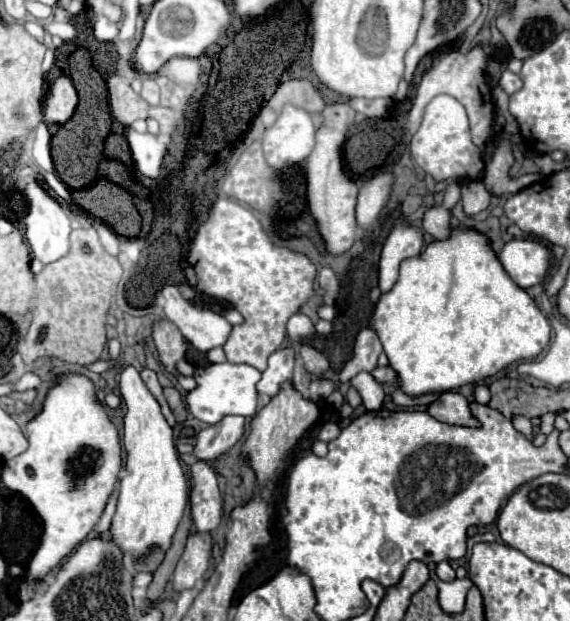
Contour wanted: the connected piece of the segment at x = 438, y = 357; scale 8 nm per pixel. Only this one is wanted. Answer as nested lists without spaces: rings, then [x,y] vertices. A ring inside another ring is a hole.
[[[451,227],[451,233],[447,239],[443,241],[431,241],[425,245],[425,249],[421,251],[421,255],[417,257],[409,257],[401,263],[401,273],[399,273],[399,279],[397,283],[393,285],[391,291],[383,293],[379,297],[379,303],[375,305],[375,313],[373,313],[373,329],[377,331],[381,343],[383,343],[383,351],[387,353],[389,357],[389,365],[399,373],[401,377],[401,391],[407,393],[407,395],[425,395],[425,393],[439,393],[439,391],[449,391],[449,389],[455,389],[455,387],[461,387],[461,385],[467,385],[467,383],[475,383],[477,379],[483,379],[483,377],[491,377],[495,375],[497,371],[501,371],[503,367],[511,365],[513,361],[519,361],[519,359],[533,359],[537,357],[545,345],[549,343],[551,339],[551,327],[549,327],[549,321],[545,319],[545,315],[537,309],[535,301],[527,295],[525,289],[521,289],[511,277],[509,273],[505,271],[505,267],[501,265],[497,253],[493,251],[491,247],[491,241],[485,233],[473,229],[473,227]]]

